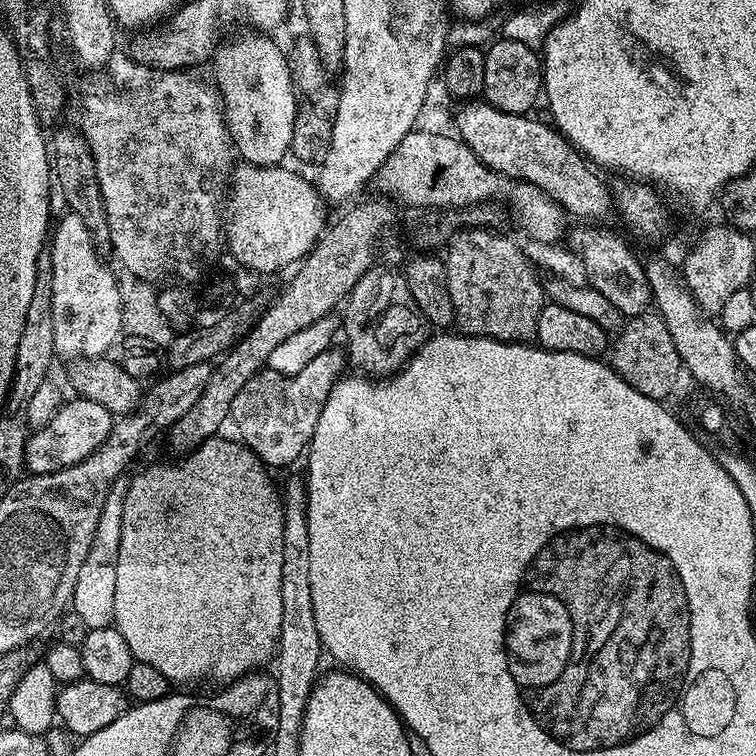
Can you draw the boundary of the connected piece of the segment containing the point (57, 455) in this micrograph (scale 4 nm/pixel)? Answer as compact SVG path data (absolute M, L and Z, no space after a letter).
M72 398L69 404L68 401L61 403L60 409L50 418L48 424L35 429L27 437L24 468L31 475L41 476L82 462L107 438L113 423L113 413L108 412L106 406L98 402Z

